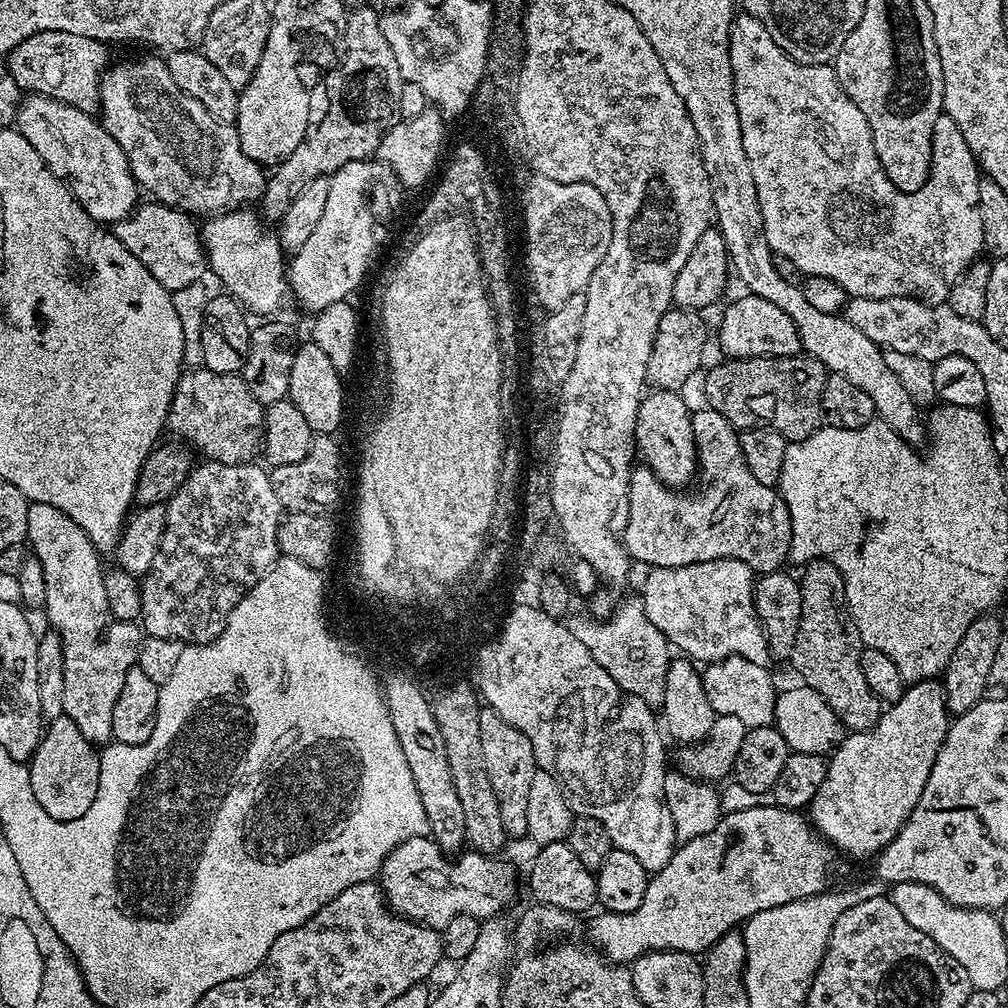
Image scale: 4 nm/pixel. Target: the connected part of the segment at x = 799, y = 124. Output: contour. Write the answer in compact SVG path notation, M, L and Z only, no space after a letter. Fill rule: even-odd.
M740 14L732 21L732 32L728 35L728 53L730 54L730 66L732 67L732 85L734 86L734 102L738 106L738 122L742 126L742 147L746 149L746 159L750 161L750 170L754 174L754 186L758 186L758 206L762 210L762 226L766 230L766 242L772 247L773 253L782 258L790 258L790 262L794 262L794 266L798 266L798 270L805 277L817 276L820 280L829 280L832 284L837 284L842 291L848 292L849 297L857 296L858 298L912 298L920 300L924 304L943 304L948 299L950 290L954 286L954 282L958 282L958 278L969 268L975 260L985 251L984 231L982 230L982 210L978 202L978 186L982 179L982 173L977 165L974 154L970 150L970 146L966 146L966 138L962 138L962 130L958 130L958 125L954 122L954 118L941 115L938 122L934 122L934 134L932 135L932 169L928 175L928 181L917 190L917 192L899 192L890 182L890 178L886 178L886 174L880 165L878 154L874 150L874 142L870 134L870 126L866 122L866 114L862 114L862 110L858 110L858 106L854 106L854 102L846 94L846 90L842 90L842 86L836 77L835 67L831 63L827 64L799 64L794 58L790 58L778 46L778 42L774 42L774 38L770 38L770 30L766 30L766 26L762 26L762 22L758 22L758 18L747 14Z

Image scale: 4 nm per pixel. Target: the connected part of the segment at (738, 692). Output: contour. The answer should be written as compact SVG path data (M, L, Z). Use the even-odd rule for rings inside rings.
M727 656L717 664L707 665L703 669L702 679L710 706L717 716L738 718L745 729L769 727L776 718L778 687L768 670L765 665L746 662L746 658L741 656Z

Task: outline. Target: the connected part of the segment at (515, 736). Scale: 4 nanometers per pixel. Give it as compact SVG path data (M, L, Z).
M484 714L480 718L482 732L482 766L486 766L486 778L494 786L494 798L498 798L498 810L502 813L502 826L509 837L527 837L526 809L530 798L530 782L537 772L534 750L530 738L495 714Z

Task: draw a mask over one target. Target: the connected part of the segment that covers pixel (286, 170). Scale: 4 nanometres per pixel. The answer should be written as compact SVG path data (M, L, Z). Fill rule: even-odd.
M362 6L347 17L342 38L348 48L345 54L343 51L336 67L325 73L322 82L330 97L328 110L320 122L318 120L309 127L291 154L275 165L274 174L267 177L260 199L260 216L265 223L281 222L294 198L315 178L329 177L352 161L373 157L379 151L384 133L401 119L401 94L405 81L381 30L379 13Z

